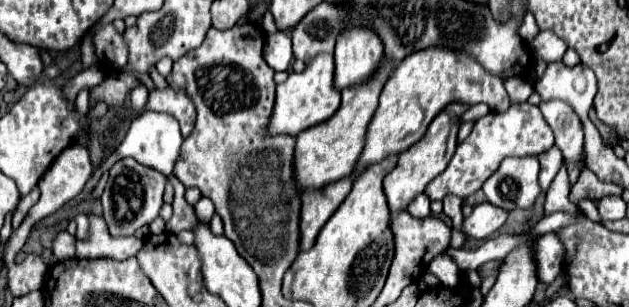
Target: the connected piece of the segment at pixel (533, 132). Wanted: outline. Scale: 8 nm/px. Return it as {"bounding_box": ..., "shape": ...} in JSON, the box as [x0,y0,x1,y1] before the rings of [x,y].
{"bounding_box":[425,103,553,201],"shape":[[[515,103],[505,113],[491,111],[483,119],[475,121],[475,127],[471,135],[457,145],[457,151],[449,163],[449,167],[435,177],[427,187],[425,195],[431,201],[441,201],[447,193],[457,195],[461,199],[467,199],[473,195],[481,185],[499,169],[499,163],[505,157],[527,157],[527,155],[539,155],[553,147],[553,131],[543,119],[539,107],[531,103]]]}

